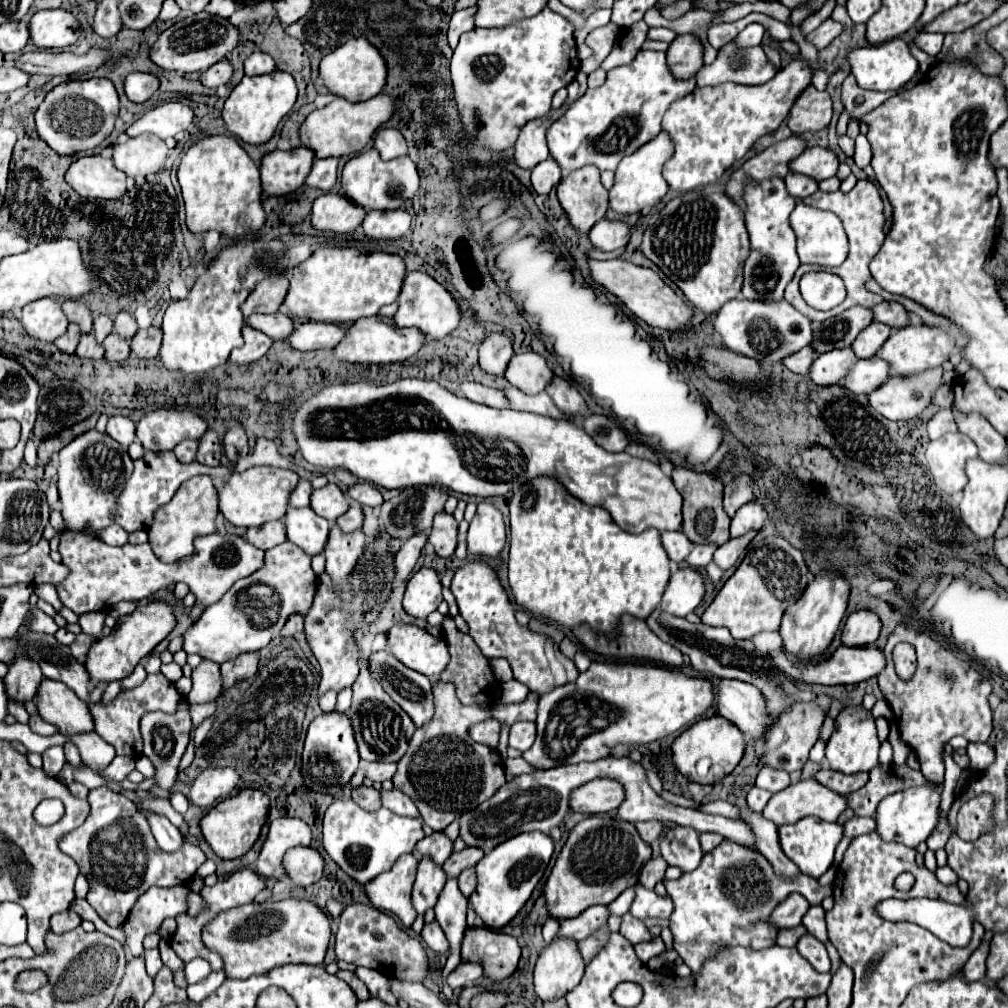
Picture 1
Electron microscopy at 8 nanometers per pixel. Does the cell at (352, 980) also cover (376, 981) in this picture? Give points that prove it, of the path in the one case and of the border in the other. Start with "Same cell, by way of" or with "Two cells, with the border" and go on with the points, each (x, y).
Two cells, with the border (355, 972), (356, 976), (368, 987), (371, 997)

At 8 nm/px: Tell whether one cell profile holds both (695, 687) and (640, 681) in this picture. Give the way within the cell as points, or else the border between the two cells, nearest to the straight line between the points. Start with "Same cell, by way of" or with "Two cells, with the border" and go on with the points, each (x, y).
Same cell, by way of (643, 687)

